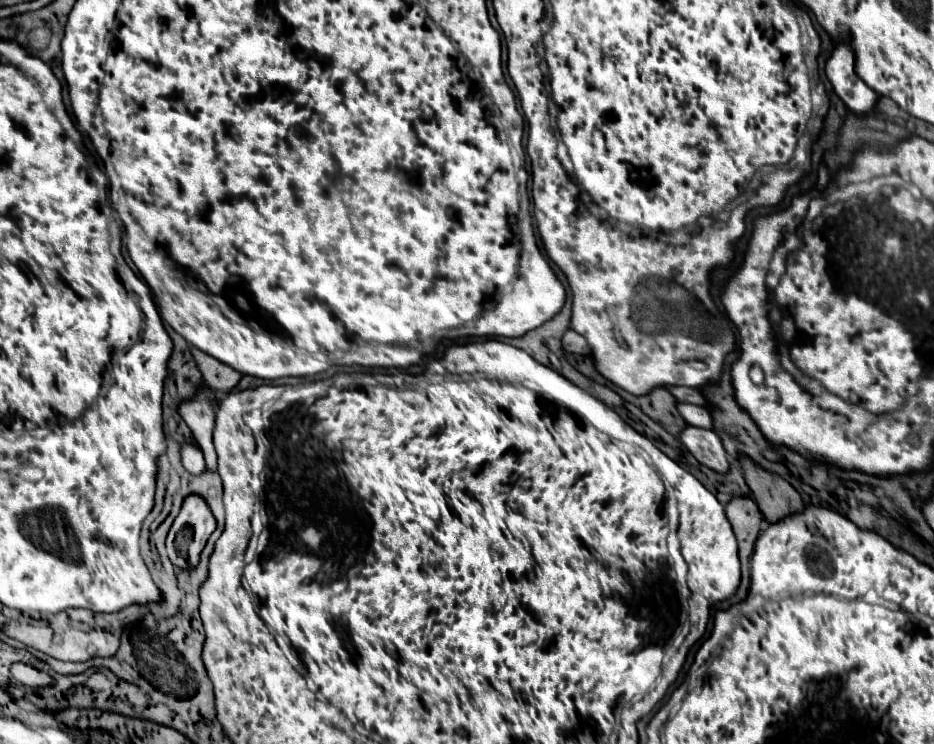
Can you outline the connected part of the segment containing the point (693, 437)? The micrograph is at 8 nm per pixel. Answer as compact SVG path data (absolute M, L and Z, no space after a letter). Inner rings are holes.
M688 425L686 431L680 435L680 441L688 447L688 451L706 467L726 473L728 471L728 457L722 447L720 437L712 429L700 429Z

